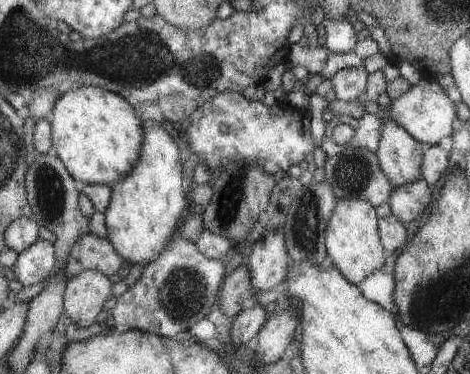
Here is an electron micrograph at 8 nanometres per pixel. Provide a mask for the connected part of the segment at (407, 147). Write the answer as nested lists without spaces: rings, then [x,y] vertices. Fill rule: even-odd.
[[[379,117],[382,136],[376,150],[384,176],[396,186],[411,184],[420,179],[423,153],[428,146],[415,140],[392,118]]]

